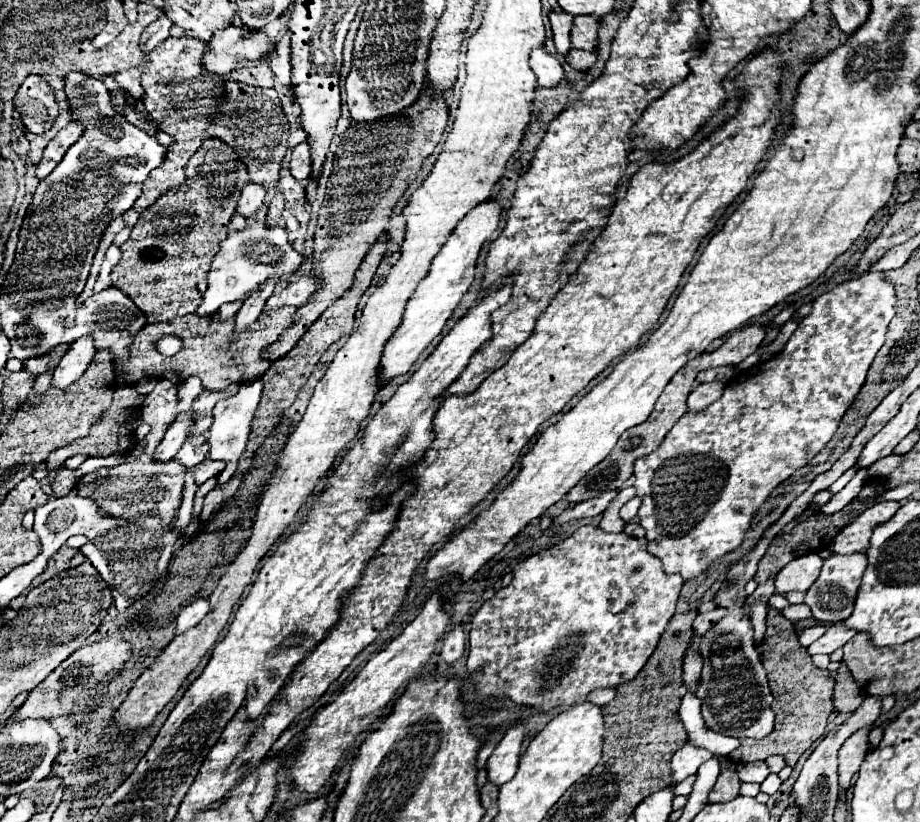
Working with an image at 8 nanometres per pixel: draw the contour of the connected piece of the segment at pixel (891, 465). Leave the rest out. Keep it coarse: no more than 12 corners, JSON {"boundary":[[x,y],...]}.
{"boundary":[[904,456],[882,458],[868,468],[872,478],[886,478]]}

